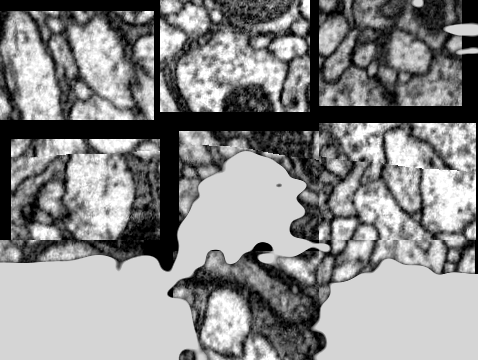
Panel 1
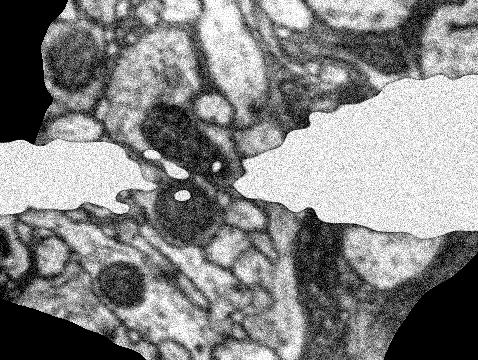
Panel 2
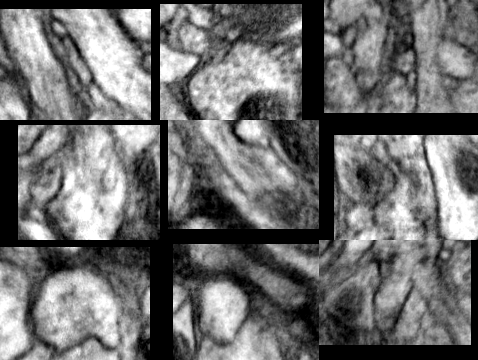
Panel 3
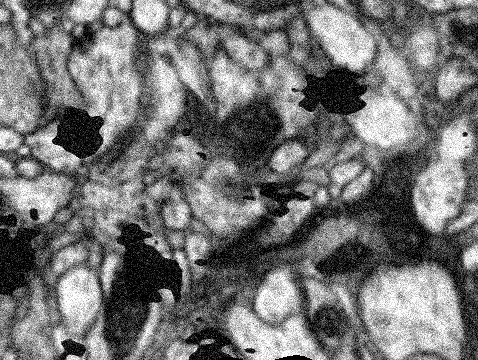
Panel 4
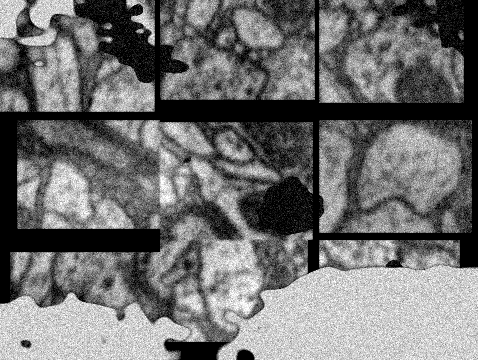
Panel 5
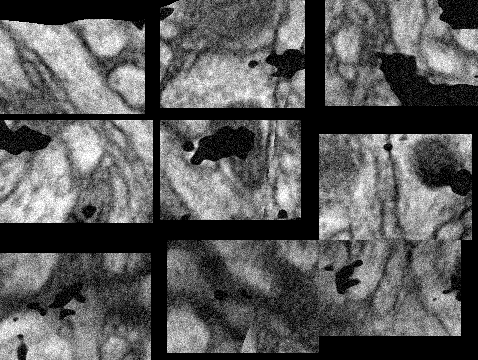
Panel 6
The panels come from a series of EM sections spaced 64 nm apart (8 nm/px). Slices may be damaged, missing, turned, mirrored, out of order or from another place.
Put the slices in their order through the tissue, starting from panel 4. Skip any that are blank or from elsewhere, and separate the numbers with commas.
4, 5, 1, 3, 6, 2

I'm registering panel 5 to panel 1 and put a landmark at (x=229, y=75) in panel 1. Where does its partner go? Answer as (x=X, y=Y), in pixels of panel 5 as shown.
(x=401, y=53)

